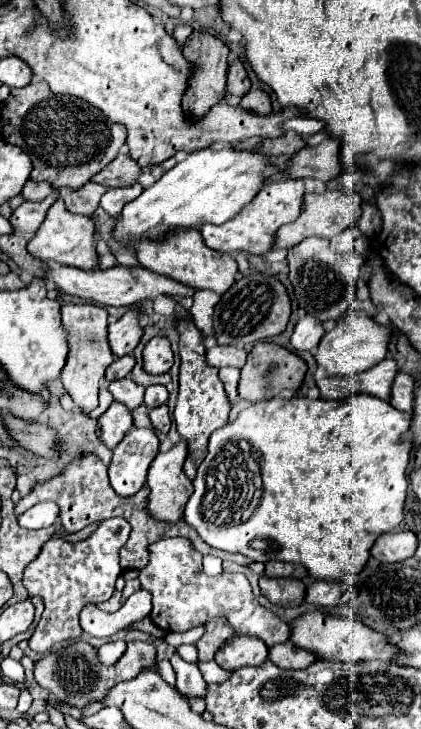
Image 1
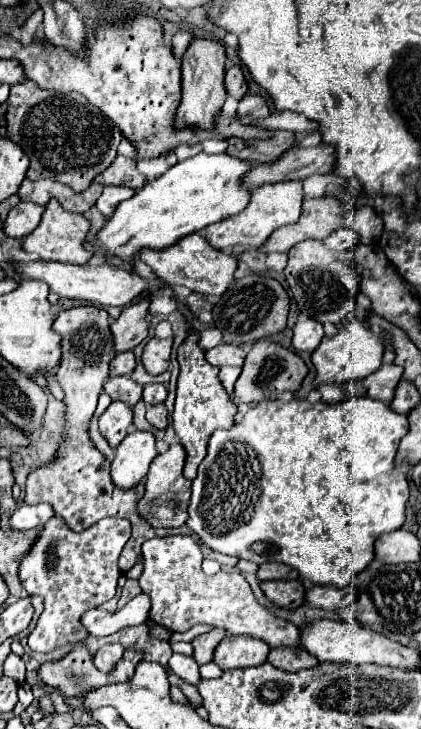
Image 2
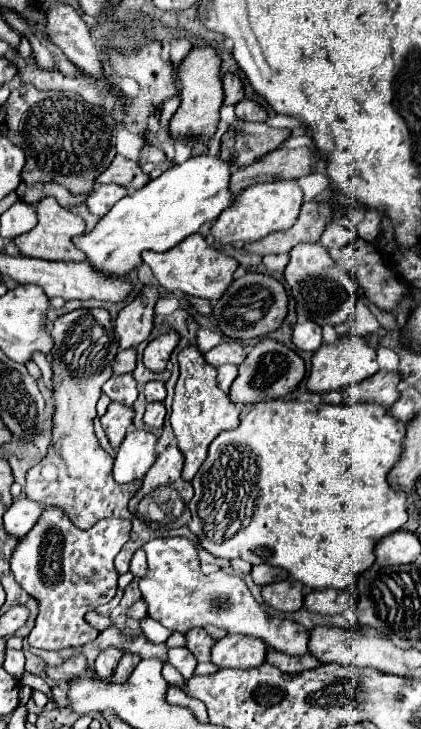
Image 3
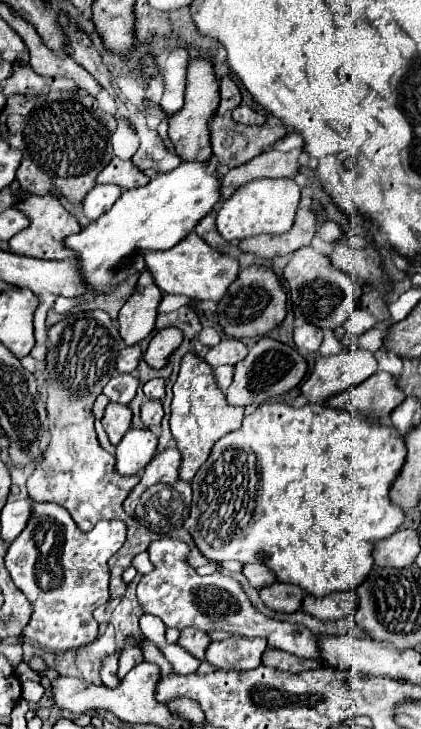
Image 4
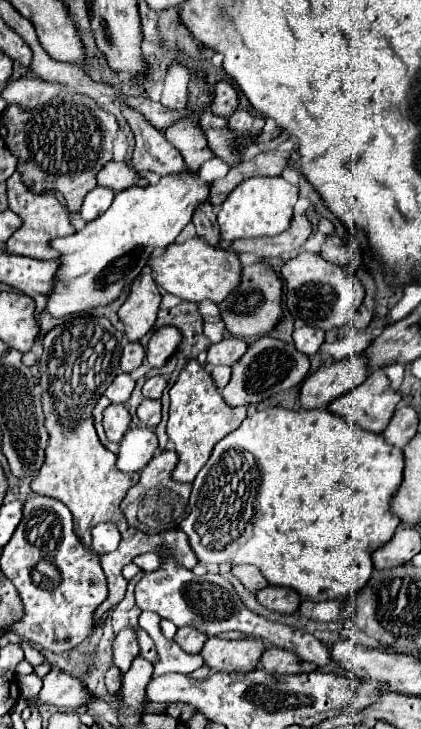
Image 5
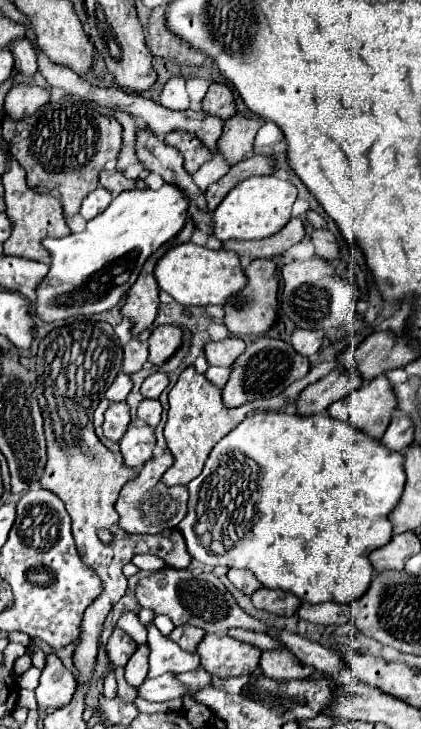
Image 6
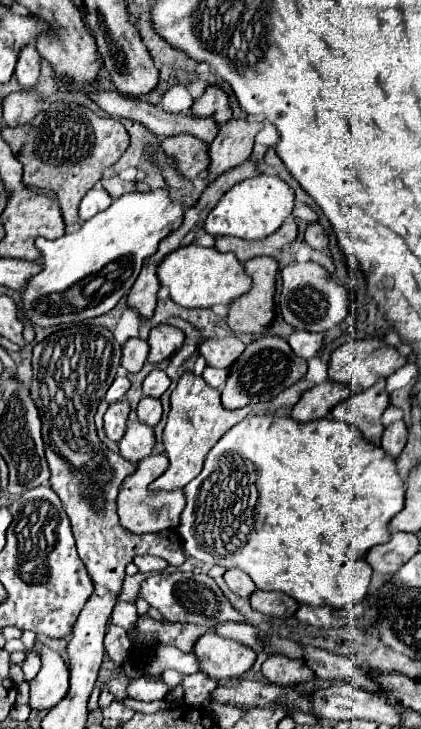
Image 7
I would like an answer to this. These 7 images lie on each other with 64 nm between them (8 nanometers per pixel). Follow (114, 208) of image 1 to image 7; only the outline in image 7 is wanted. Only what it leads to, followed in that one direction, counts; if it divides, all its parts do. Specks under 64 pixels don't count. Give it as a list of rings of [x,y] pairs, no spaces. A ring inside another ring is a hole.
[[[92,188],[80,202],[80,218],[88,220],[96,212],[106,210],[110,204],[112,204],[112,198],[104,188]]]

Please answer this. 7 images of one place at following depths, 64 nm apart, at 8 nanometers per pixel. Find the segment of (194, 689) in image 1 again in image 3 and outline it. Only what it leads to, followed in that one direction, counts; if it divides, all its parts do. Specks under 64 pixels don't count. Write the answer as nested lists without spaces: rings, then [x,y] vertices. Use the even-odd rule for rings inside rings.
[[[170,648],[168,652],[168,662],[188,680],[190,676],[194,676],[196,670],[196,658],[192,656],[192,652],[188,648]]]

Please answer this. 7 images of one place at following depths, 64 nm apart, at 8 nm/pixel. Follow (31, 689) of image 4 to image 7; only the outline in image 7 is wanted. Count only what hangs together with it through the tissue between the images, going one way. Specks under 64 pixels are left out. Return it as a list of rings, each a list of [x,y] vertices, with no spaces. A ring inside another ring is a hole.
[[[26,652],[26,662],[22,666],[24,670],[24,680],[30,682],[34,678],[34,674],[38,674],[38,668],[40,668],[40,656],[36,652]]]

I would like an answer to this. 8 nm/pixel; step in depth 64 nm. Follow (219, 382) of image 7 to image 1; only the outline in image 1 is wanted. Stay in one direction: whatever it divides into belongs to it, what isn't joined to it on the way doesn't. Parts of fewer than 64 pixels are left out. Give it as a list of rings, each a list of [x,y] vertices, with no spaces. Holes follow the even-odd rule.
[[[220,368],[220,380],[226,388],[226,396],[230,402],[236,402],[238,398],[238,380],[240,380],[240,370],[238,368]]]

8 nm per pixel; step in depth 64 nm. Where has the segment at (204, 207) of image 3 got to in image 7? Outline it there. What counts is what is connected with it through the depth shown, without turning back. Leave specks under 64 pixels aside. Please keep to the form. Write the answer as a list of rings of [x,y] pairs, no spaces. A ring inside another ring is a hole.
[[[162,188],[156,192],[132,192],[116,198],[110,208],[104,212],[98,212],[90,220],[84,222],[84,226],[78,232],[68,232],[62,238],[46,240],[36,238],[36,248],[42,252],[44,270],[34,276],[26,290],[22,292],[22,318],[30,324],[38,326],[54,326],[54,324],[68,324],[68,322],[80,322],[86,318],[96,318],[100,314],[106,314],[112,310],[122,296],[126,296],[134,284],[134,280],[140,274],[144,258],[152,256],[160,244],[170,232],[174,232],[184,220],[184,208],[182,204],[174,202],[170,198],[170,190]],[[88,276],[100,276],[104,278],[104,284],[100,288],[100,300],[94,306],[88,306],[80,312],[68,312],[58,314],[58,318],[48,318],[46,312],[36,310],[36,304],[50,296],[60,294],[74,286],[76,282],[88,278]],[[68,316],[68,318],[62,318]]]

